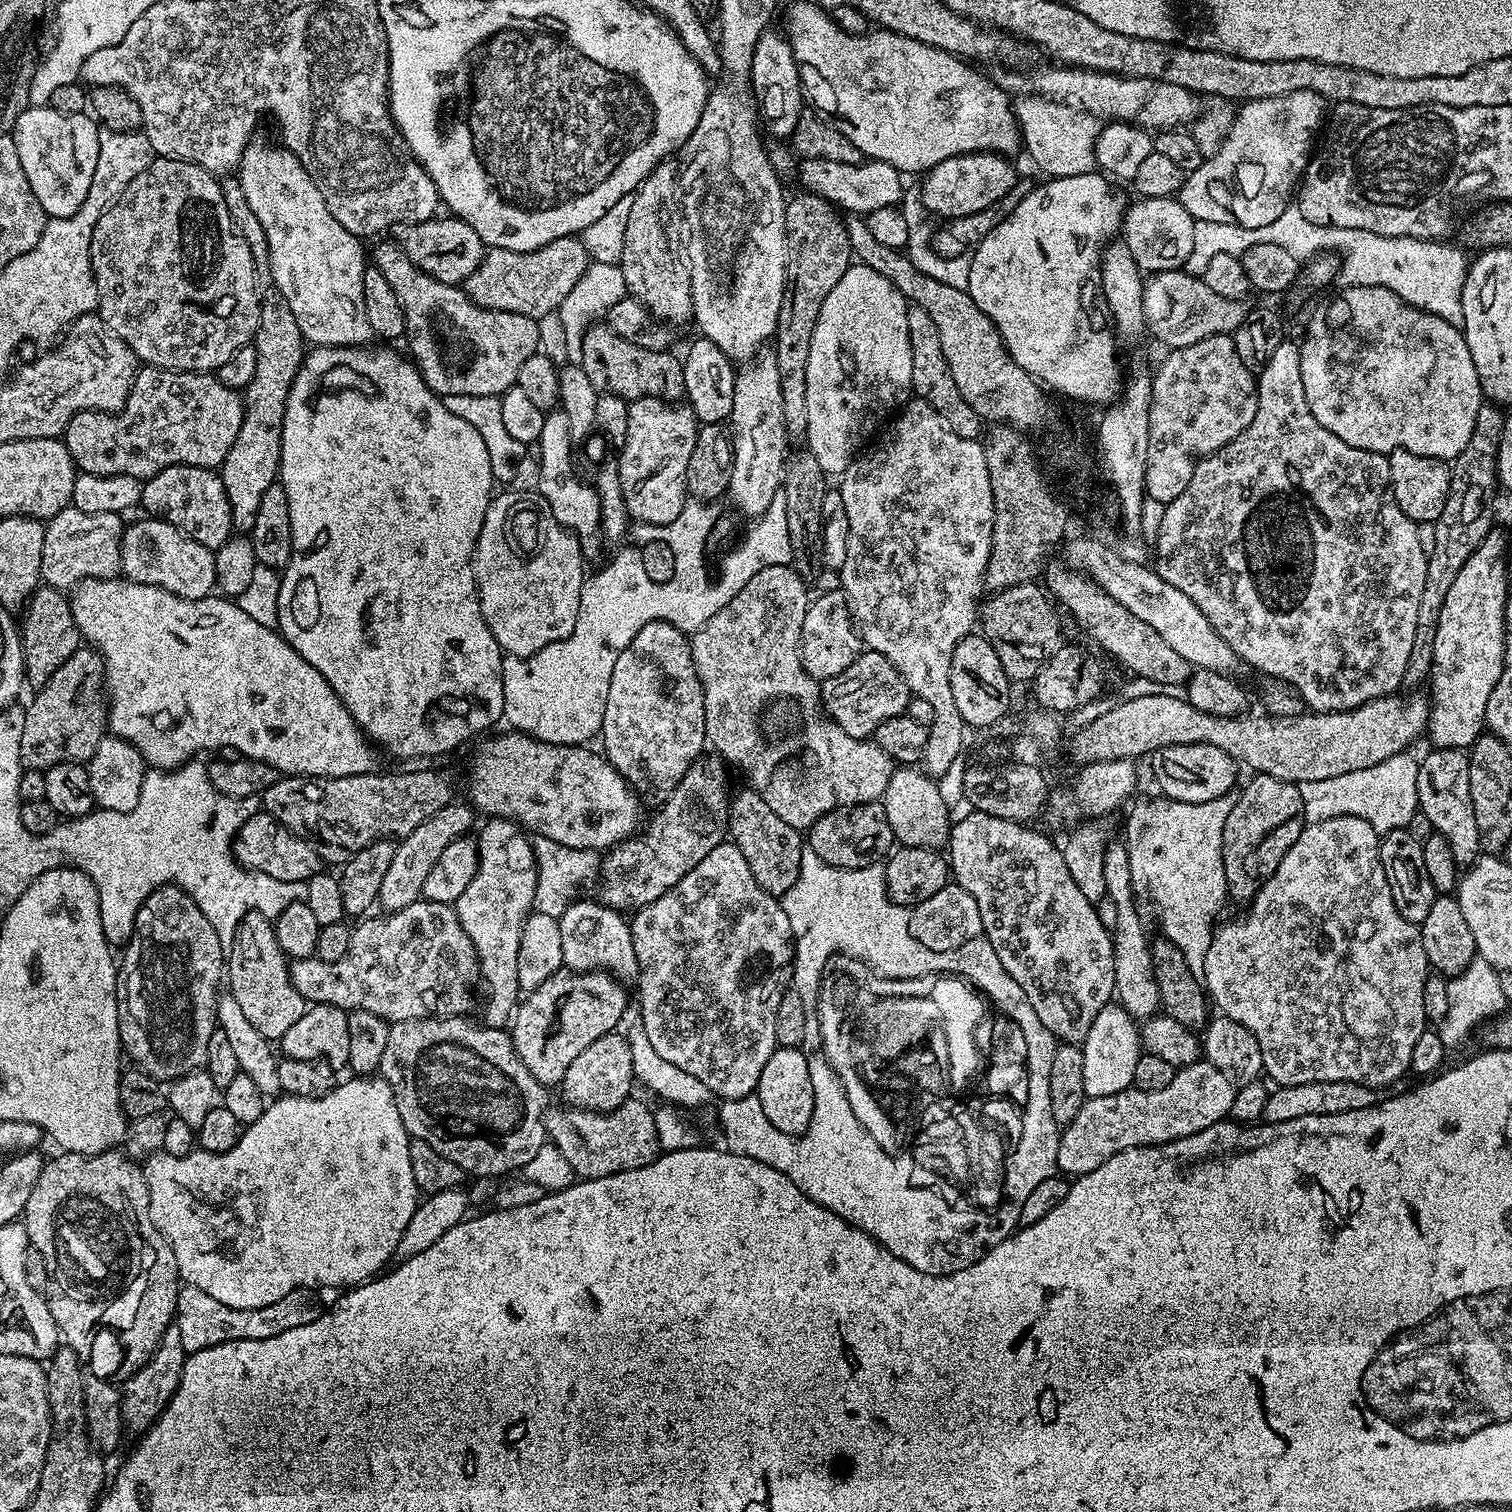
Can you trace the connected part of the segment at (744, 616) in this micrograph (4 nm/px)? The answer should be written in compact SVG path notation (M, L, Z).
M786 564L766 566L766 570L758 570L758 574L754 574L754 578L750 578L750 582L746 582L746 586L742 586L742 590L738 590L738 594L734 594L734 598L730 598L730 602L726 602L726 606L722 606L722 610L718 610L718 614L714 614L714 618L710 618L710 622L706 622L706 626L699 628L690 640L694 666L698 670L698 678L702 682L704 691L705 741L710 745L711 751L715 755L724 757L729 765L744 771L744 776L748 779L745 781L760 795L762 802L766 802L766 806L770 806L770 810L774 810L774 814L778 814L778 818L782 818L782 822L801 830L811 828L814 822L818 822L818 818L822 818L827 812L834 811L835 808L849 808L855 804L870 804L879 801L883 797L894 771L892 756L886 754L886 750L882 750L876 745L875 739L859 740L854 738L850 734L846 734L846 730L842 730L834 721L829 720L827 715L808 716L808 704L819 705L821 703L821 685L802 666L800 657L802 622L806 618L806 610L810 603L808 588L809 585L792 566Z

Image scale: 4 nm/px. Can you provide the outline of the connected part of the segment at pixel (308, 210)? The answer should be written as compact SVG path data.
M249 142L244 147L238 179L250 210L254 210L262 230L266 230L272 284L290 302L298 330L302 330L309 345L325 348L367 345L373 335L362 294L366 248L364 252L361 237L350 234L330 214L322 190L318 190L312 175L293 152L275 143L256 143Z

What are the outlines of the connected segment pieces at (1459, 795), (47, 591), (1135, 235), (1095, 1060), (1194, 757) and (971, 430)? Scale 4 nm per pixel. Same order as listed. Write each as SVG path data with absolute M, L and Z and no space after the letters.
M1433 747L1418 763L1418 811L1433 824L1433 833L1450 842L1457 864L1467 866L1481 855L1480 831L1474 822L1474 798L1470 798L1468 752L1458 748Z
M41 585L25 605L20 620L21 644L24 648L24 673L27 687L39 691L54 672L82 646L82 637L74 621L69 597L61 590Z
M1140 198L1137 204L1127 209L1122 221L1124 233L1122 239L1130 246L1130 254L1134 254L1134 262L1138 262L1140 271L1145 274L1157 272L1175 272L1183 269L1190 258L1190 250L1194 250L1194 226L1196 220L1189 209L1179 199Z
M1109 1002L1105 1008L1098 1010L1098 1018L1094 1018L1094 1026L1091 1026L1090 1034L1086 1034L1082 1047L1085 1097L1118 1094L1132 1087L1134 1066L1138 1066L1138 1058L1142 1055L1142 1041L1140 1028L1119 1002Z
M1175 744L1159 749L1156 758L1152 764L1152 772L1156 775L1161 790L1164 791L1161 793L1167 799L1178 802L1210 802L1219 796L1229 795L1237 787L1238 765L1230 758L1230 754L1222 754L1218 746Z
M912 306L906 314L906 330L910 334L910 358L912 359L912 391L921 400L925 400L946 422L950 430L958 434L958 438L980 440L982 421L974 410L970 410L970 402L962 398L958 386L954 386L954 377L950 375L950 366L946 366L946 354L942 354L942 341L938 339L938 330L930 314L926 310Z

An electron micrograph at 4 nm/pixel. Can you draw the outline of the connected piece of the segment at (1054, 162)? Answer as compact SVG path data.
M1031 94L1021 95L1014 107L1016 120L1020 123L1023 151L1028 151L1029 158L1045 172L1045 177L1073 176L1097 171L1096 136L1101 129L1097 117L1089 116L1071 104L1059 104L1057 100Z

